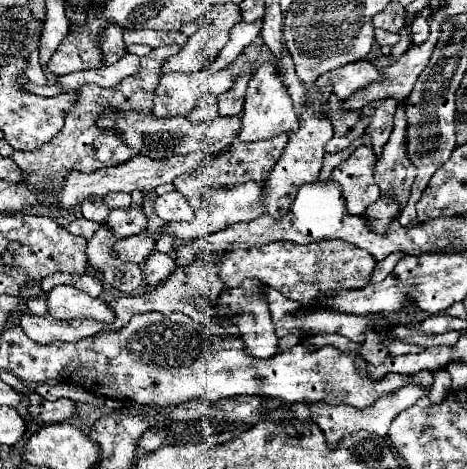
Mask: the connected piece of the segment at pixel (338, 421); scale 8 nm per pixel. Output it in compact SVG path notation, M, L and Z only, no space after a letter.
M412 382L412 384L404 386L404 388L388 394L388 396L384 396L380 400L376 400L374 406L364 408L364 410L358 410L358 408L352 408L352 406L346 406L346 404L338 404L338 406L330 406L330 404L322 404L322 402L306 402L306 404L310 404L310 408L312 408L310 410L310 418L324 432L328 448L334 450L334 448L338 448L342 444L342 440L346 436L350 436L350 434L354 434L358 430L368 430L368 432L374 432L378 436L386 436L388 434L388 428L390 428L390 422L394 420L394 416L398 412L410 408L418 398L422 398L426 394L428 394L426 388L422 388L422 386L418 386L418 384Z

